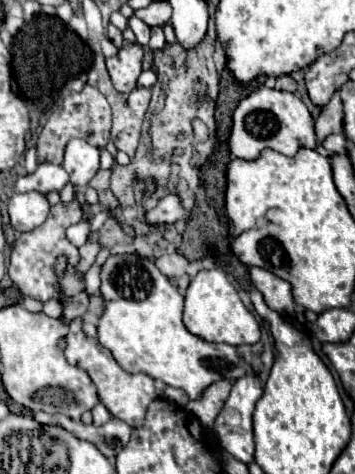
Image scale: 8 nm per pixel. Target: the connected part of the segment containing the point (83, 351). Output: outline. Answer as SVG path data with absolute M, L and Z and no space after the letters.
M75 318L69 322L69 334L67 334L67 348L65 348L65 356L71 364L79 366L81 370L85 370L89 374L89 378L93 380L93 384L97 386L97 394L99 400L105 404L105 408L119 420L127 422L133 428L143 426L145 422L145 412L147 406L151 404L151 400L155 400L159 396L155 382L151 376L147 374L129 374L125 372L115 358L111 356L109 350L105 350L97 340L89 338L83 332L83 318Z

